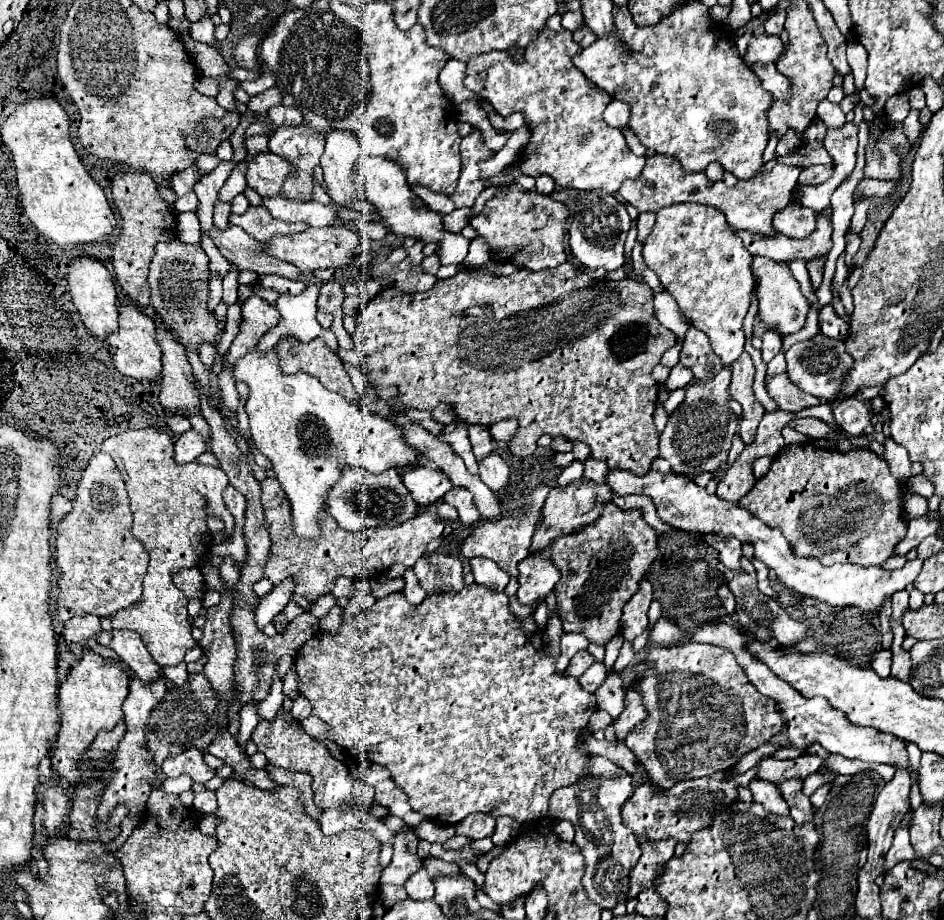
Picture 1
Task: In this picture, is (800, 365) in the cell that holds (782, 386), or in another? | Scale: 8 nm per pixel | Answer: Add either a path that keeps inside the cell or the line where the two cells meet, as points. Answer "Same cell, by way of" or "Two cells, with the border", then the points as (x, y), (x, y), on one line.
Two cells, with the border (787, 372), (791, 377), (792, 383), (799, 385), (802, 391), (814, 397), (819, 397), (823, 402)

